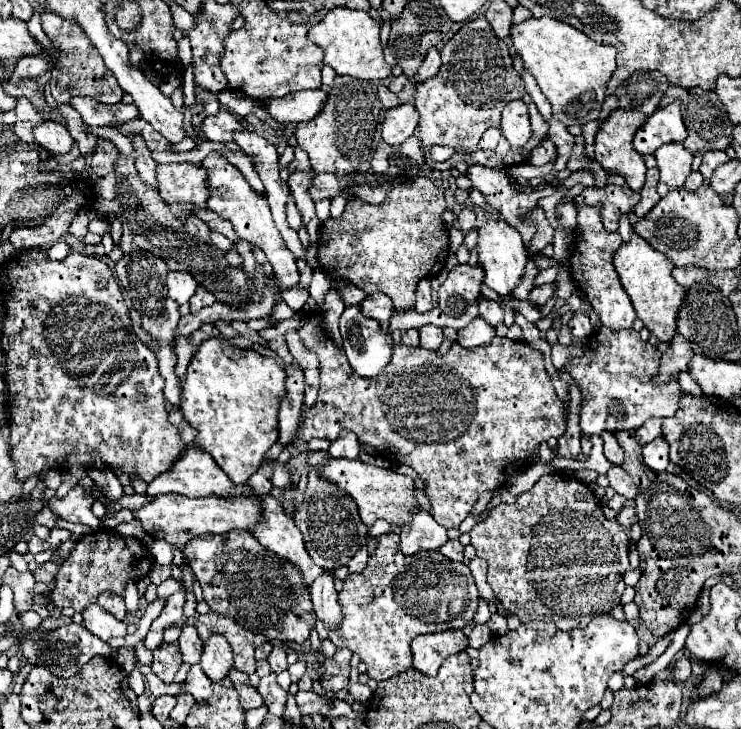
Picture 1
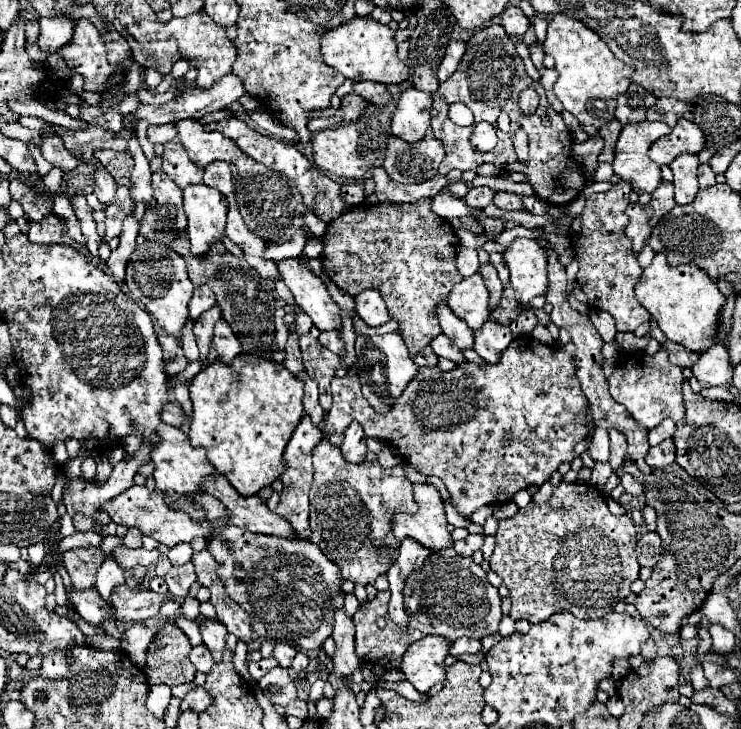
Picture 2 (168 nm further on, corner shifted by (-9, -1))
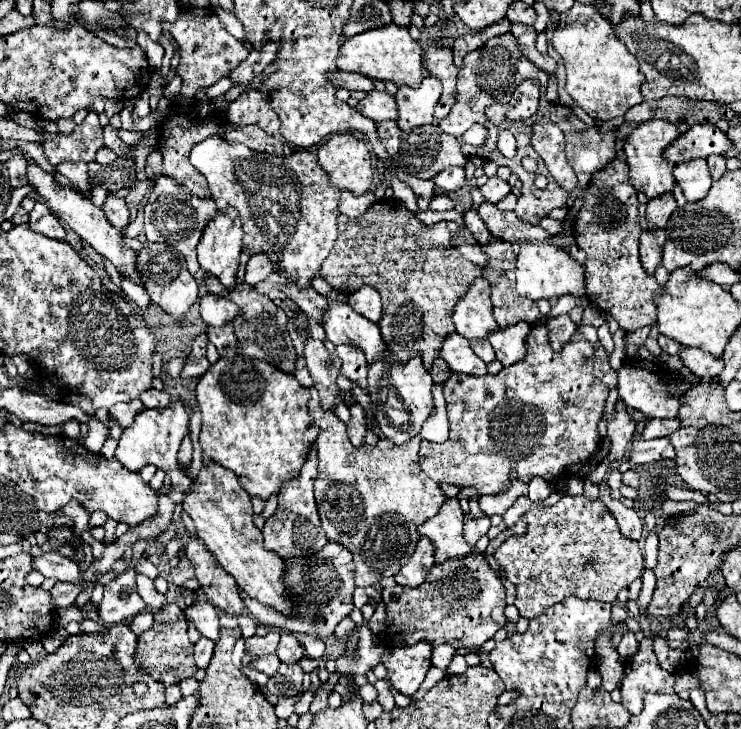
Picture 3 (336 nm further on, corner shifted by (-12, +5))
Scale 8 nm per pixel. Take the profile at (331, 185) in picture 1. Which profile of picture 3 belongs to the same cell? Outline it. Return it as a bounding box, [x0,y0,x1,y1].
[432,166,466,192]

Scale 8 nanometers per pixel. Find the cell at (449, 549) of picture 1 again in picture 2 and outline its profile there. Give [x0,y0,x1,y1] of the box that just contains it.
[453,534,485,556]

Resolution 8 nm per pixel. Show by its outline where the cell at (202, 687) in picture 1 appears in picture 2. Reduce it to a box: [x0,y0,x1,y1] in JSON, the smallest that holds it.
[181,686,211,712]

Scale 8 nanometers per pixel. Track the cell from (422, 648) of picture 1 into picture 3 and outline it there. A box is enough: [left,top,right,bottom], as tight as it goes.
[382,640,434,696]

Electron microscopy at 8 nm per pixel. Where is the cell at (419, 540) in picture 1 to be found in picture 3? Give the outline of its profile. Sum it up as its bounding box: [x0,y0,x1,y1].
[394,536,434,586]

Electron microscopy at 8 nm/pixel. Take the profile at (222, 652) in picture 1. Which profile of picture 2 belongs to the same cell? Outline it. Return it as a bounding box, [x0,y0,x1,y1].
[199,618,227,662]

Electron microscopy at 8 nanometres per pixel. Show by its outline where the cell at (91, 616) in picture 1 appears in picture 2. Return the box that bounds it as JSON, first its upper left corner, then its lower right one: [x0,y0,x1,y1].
[67,588,115,626]

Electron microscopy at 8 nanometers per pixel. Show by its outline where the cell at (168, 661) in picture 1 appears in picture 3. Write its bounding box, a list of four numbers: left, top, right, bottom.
[136,604,198,686]

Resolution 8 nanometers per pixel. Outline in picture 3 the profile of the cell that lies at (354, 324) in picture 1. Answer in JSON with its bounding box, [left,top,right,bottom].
[368,350,434,444]

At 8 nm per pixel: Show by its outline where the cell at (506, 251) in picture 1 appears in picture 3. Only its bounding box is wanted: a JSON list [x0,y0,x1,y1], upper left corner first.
[516,242,584,300]

